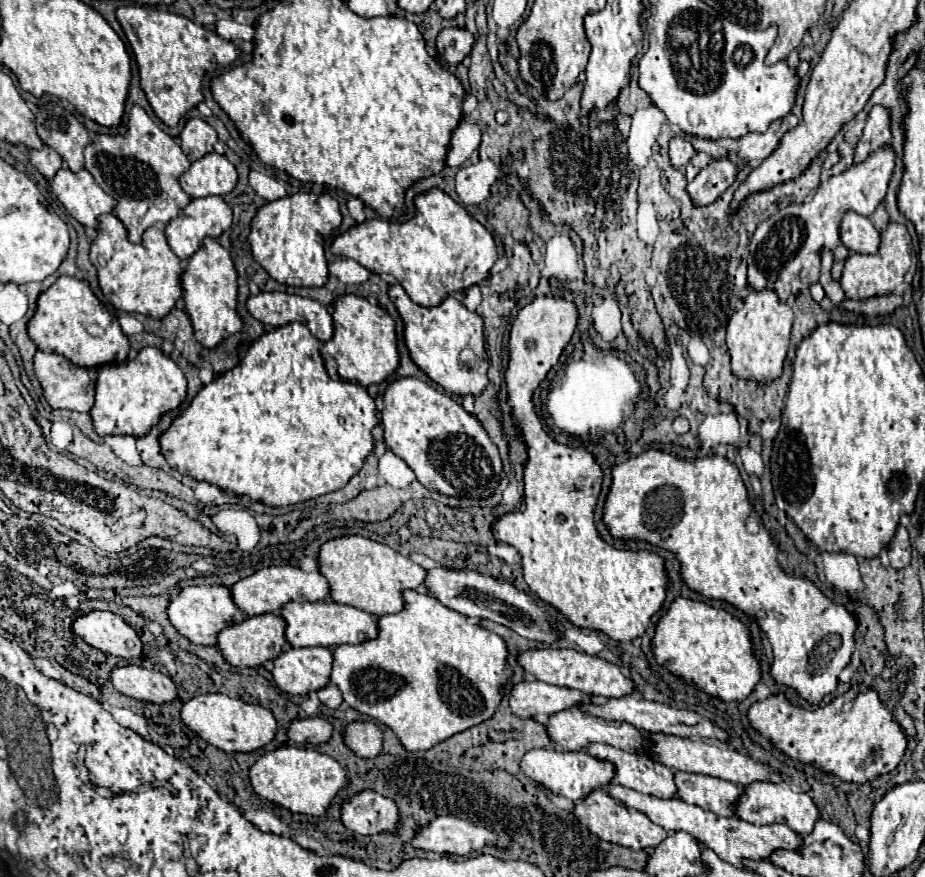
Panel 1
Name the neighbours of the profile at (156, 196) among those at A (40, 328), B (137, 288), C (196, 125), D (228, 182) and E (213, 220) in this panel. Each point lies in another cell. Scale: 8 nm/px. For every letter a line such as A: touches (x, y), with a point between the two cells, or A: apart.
A: apart
B: touches (127, 230)
C: touches (183, 150)
D: touches (181, 184)
E: touches (178, 213)

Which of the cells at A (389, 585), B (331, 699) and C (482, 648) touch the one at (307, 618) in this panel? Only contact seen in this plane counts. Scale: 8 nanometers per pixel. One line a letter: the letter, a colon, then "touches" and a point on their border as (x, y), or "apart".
A: touches (354, 607)
B: apart
C: touches (362, 641)

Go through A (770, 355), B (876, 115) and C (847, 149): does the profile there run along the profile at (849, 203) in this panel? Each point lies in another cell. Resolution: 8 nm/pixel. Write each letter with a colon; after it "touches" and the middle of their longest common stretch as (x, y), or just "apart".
A: touches (773, 289)
B: touches (871, 151)
C: touches (845, 170)

